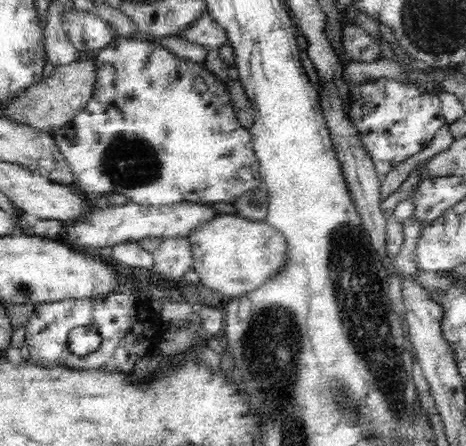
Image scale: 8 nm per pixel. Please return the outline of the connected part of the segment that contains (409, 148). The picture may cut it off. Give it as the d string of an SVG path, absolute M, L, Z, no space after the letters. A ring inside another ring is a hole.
M378 77L374 80L347 83L352 104L346 108L349 119L364 151L378 176L386 176L394 166L424 150L445 123L437 93L418 89L415 83Z

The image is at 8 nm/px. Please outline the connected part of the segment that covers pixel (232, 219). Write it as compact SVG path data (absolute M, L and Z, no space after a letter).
M236 214L214 215L198 225L187 239L193 254L193 270L200 277L200 283L228 299L252 292L268 282L280 272L287 259L283 234L265 220L252 221Z

